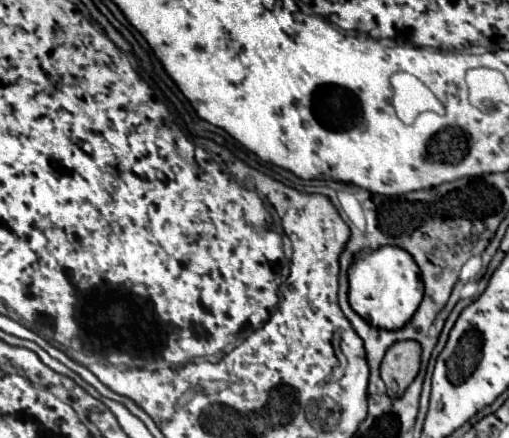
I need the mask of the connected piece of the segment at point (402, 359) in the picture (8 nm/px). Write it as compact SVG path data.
M399 341L387 349L381 361L381 379L389 397L399 397L407 391L419 373L419 357L421 347L413 341Z

